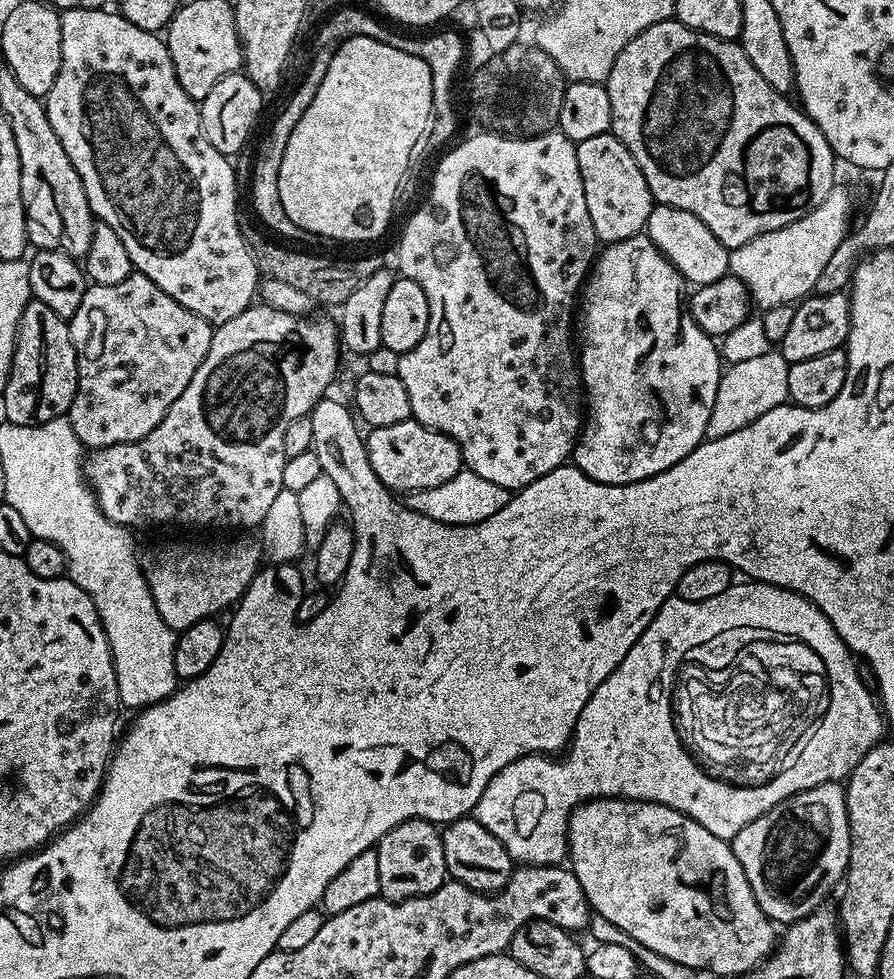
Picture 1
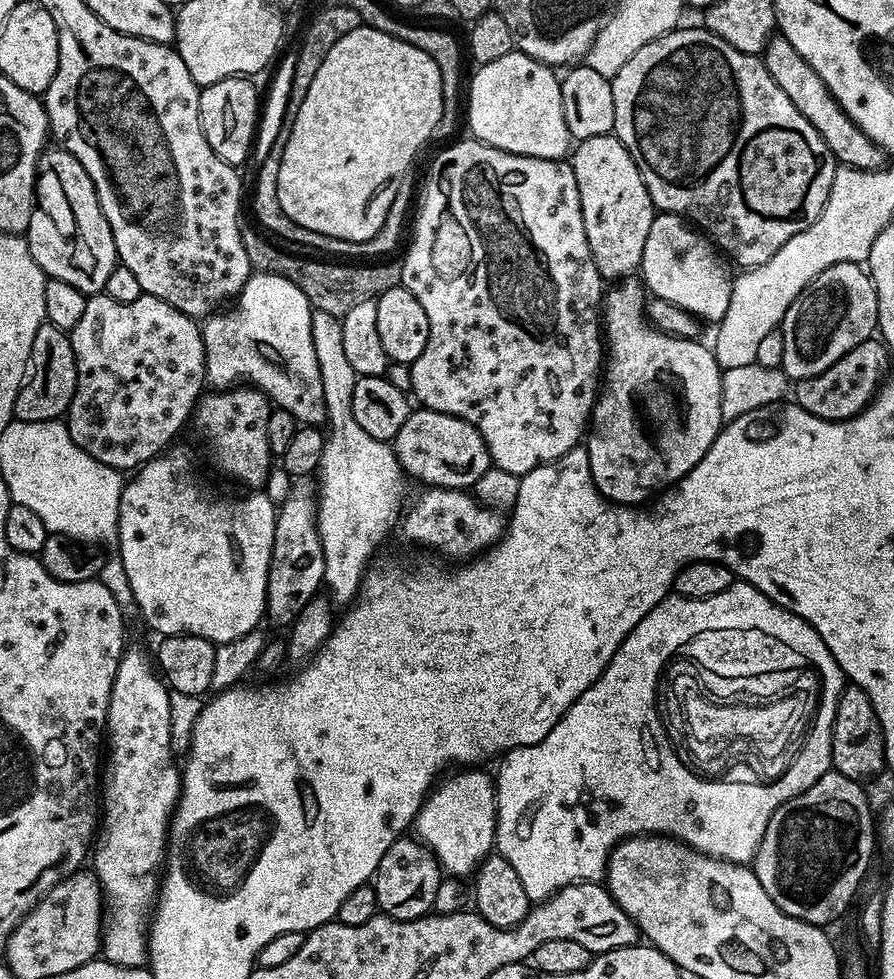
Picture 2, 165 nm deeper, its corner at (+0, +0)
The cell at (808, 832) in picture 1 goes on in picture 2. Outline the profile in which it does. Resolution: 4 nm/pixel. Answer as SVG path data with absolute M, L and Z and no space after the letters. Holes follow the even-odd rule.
M830 770L826 774L822 774L822 778L818 778L818 782L814 782L814 786L810 786L802 794L798 794L787 800L786 803L780 804L778 810L774 810L774 814L766 826L766 834L762 834L762 842L756 851L754 871L758 882L762 882L762 890L766 890L766 894L770 894L770 898L774 898L776 905L786 914L811 924L828 926L831 920L838 919L851 906L852 899L855 898L856 891L859 890L860 883L863 882L864 875L867 874L868 867L872 864L872 851L878 848L878 828L874 823L874 812L872 816L872 808L868 805L868 796L860 788L863 788L861 781L851 780L844 777L840 772Z

